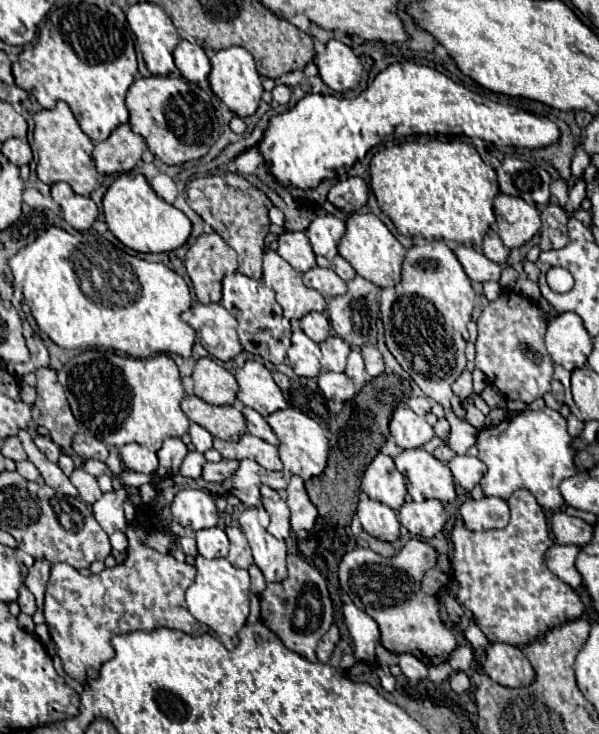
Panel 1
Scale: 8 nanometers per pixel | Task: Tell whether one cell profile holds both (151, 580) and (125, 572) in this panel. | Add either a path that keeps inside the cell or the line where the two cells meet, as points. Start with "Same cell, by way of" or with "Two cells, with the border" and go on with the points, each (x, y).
Same cell, by way of (143, 587), (133, 572)

